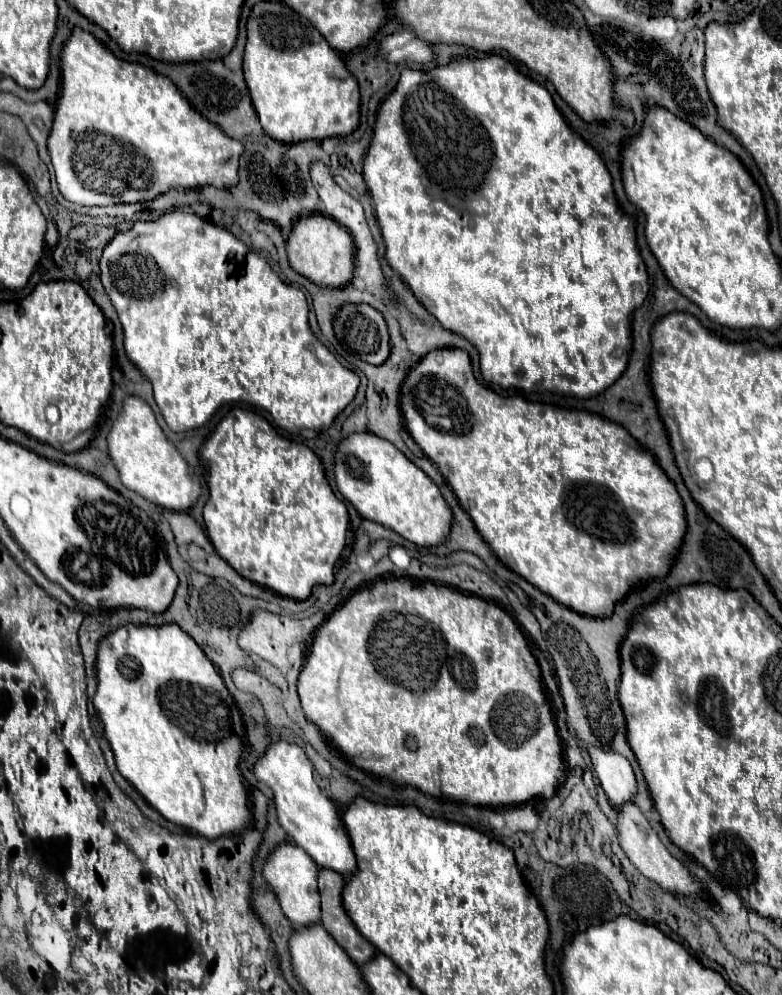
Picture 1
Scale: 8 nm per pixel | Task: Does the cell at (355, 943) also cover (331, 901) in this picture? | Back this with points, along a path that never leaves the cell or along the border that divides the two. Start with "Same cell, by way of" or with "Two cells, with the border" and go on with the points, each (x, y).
Same cell, by way of (343, 922)

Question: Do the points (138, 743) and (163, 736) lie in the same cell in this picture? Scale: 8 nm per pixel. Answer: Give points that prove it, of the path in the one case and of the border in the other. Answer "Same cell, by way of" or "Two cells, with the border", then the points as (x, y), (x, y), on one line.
Same cell, by way of (150, 739)

